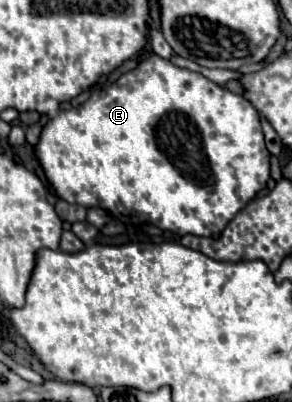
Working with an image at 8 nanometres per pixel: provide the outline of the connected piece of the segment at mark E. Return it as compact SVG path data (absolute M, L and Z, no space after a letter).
M159 55L141 61L111 87L93 91L77 109L51 119L35 147L57 195L73 205L101 207L119 221L151 223L177 235L209 237L225 225L269 181L269 151L257 109L237 93L209 81L201 73L181 69Z

